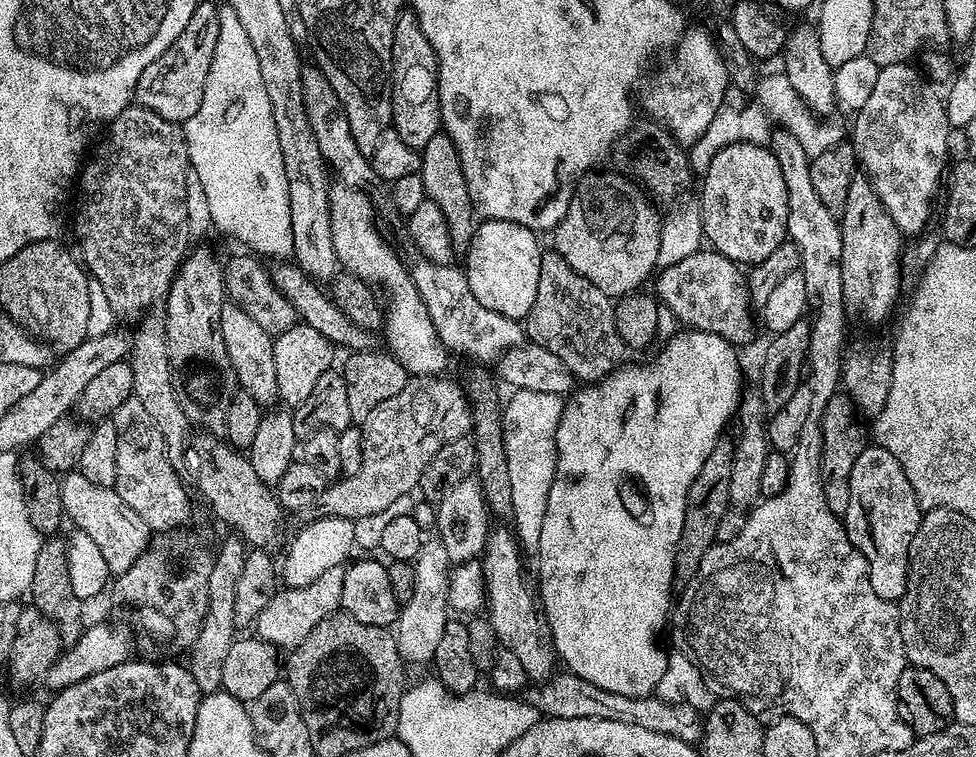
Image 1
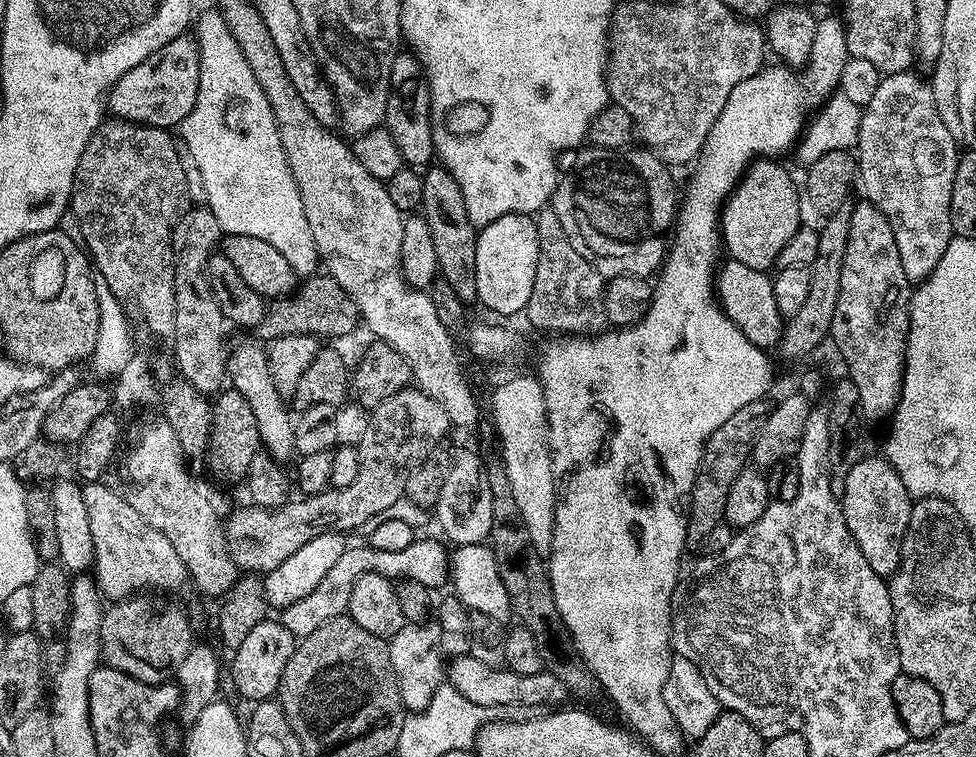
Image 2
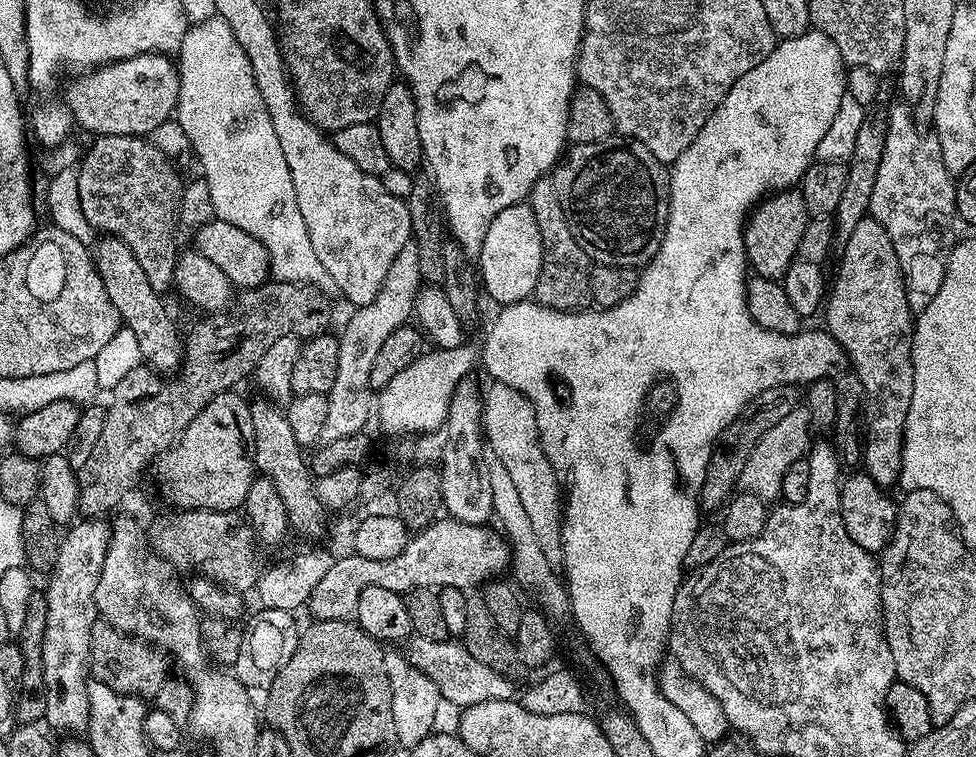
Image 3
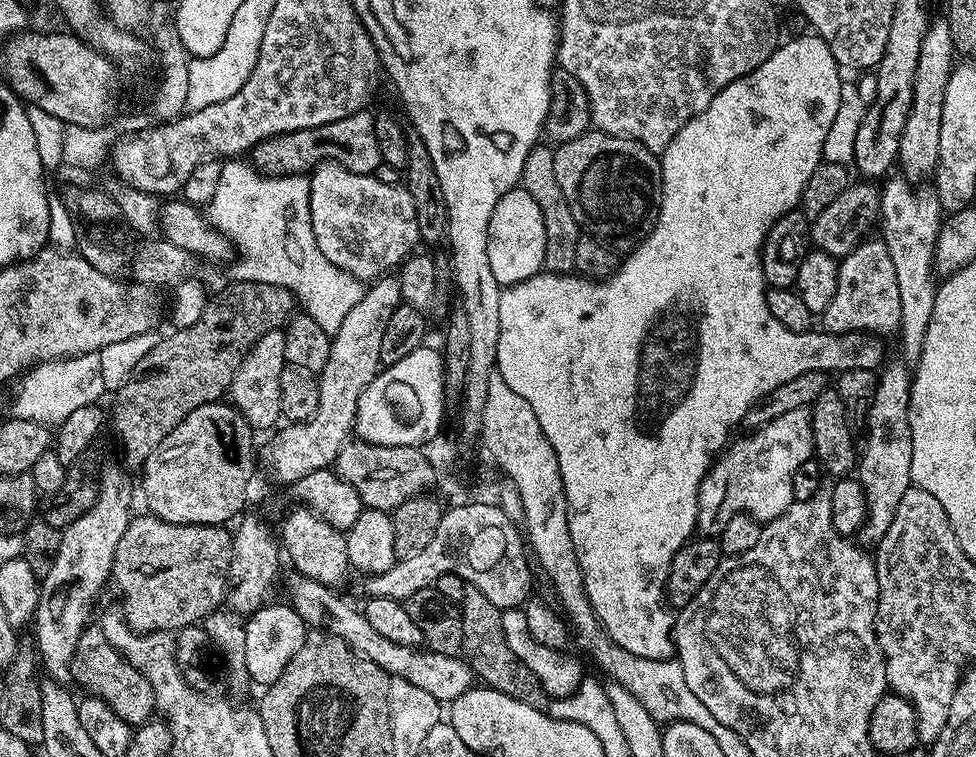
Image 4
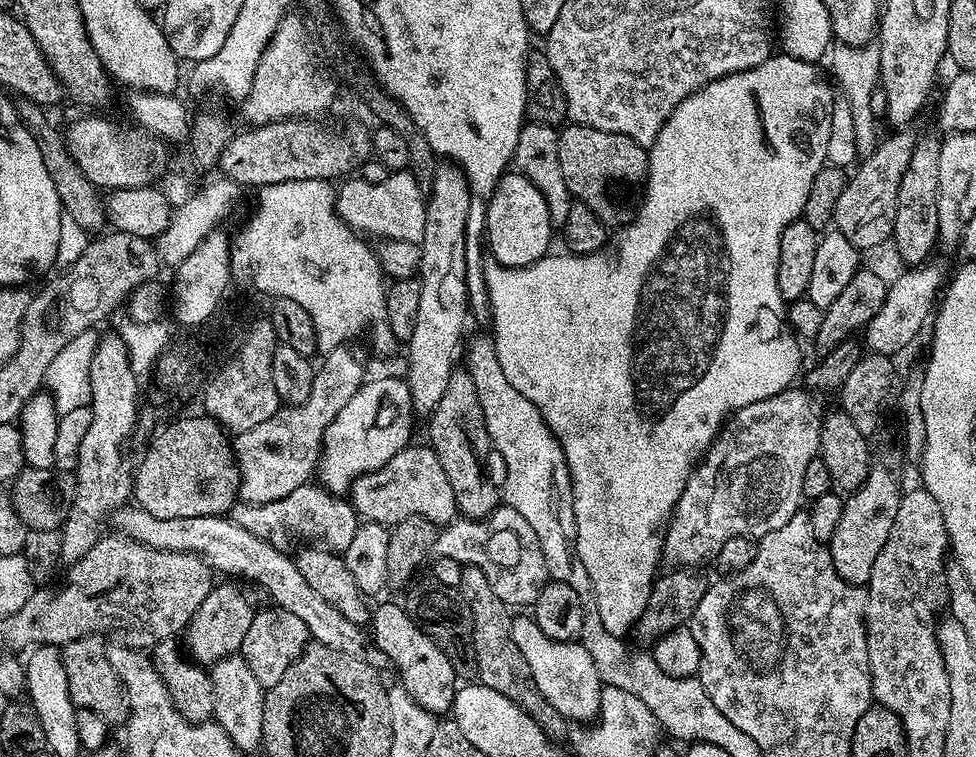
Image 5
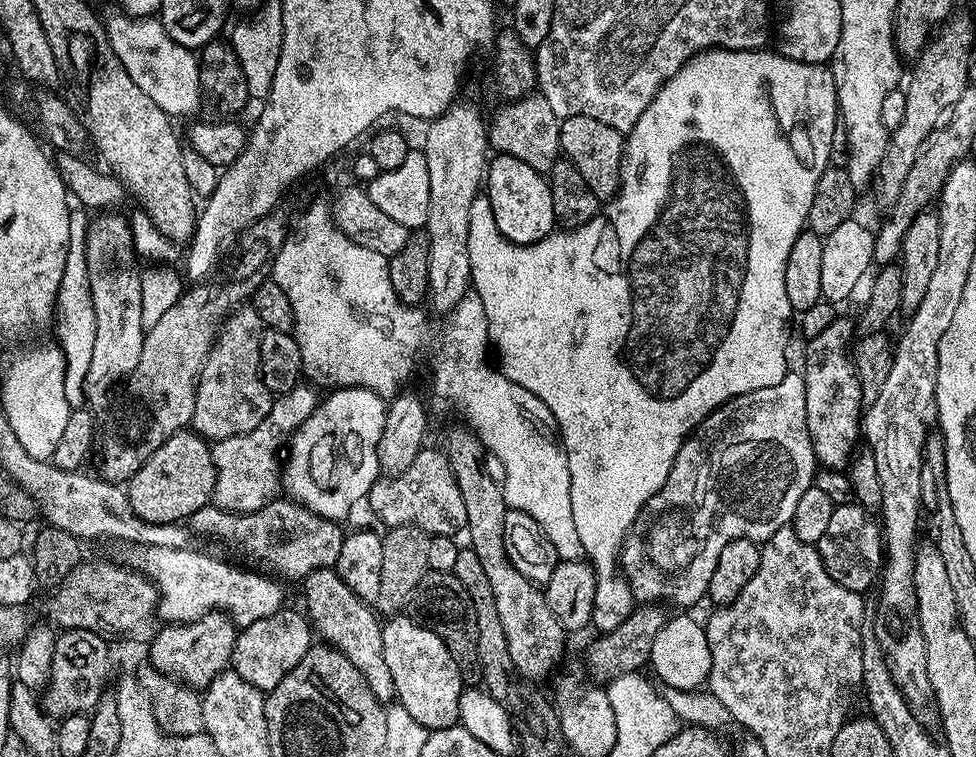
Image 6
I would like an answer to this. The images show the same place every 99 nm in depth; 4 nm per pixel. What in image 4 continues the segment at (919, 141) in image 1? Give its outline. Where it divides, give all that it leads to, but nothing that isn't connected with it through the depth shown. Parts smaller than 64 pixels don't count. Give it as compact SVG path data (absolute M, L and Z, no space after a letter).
M902 176L881 185L880 238L884 242L896 271L900 292L900 355L901 362L910 370L921 360L926 330L934 310L937 285L934 279L933 252L944 211L935 191L928 187L918 190Z

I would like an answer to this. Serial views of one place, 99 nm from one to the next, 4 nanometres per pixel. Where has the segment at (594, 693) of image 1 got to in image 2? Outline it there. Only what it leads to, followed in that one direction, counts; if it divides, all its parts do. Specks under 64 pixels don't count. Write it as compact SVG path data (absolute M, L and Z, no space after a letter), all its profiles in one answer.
M460 654L455 657L452 665L446 668L446 680L458 690L458 694L470 698L470 702L478 702L493 710L507 710L510 706L560 706L564 699L569 699L569 692L554 674L543 671L538 674L518 674L509 668L486 666L486 662L478 662L471 654Z

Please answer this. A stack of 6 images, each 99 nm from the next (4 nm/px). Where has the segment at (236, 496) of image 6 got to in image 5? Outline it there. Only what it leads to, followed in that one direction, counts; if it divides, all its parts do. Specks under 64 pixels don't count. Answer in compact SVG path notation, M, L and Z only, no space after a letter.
M352 346L335 348L323 359L316 368L314 387L306 402L298 406L281 406L273 416L266 418L266 422L254 426L254 430L235 433L232 450L240 471L239 499L243 503L278 502L278 498L286 498L286 494L313 479L327 427L366 380L364 360Z

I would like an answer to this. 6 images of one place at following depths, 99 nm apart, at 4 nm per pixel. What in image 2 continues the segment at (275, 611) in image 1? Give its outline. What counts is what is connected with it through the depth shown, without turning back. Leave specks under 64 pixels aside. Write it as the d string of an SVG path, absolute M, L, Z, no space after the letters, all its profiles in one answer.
M416 538L413 539L410 546L406 546L406 550L378 550L371 546L363 546L364 548L345 547L338 562L335 562L334 566L327 571L322 582L310 594L306 595L306 598L301 598L298 602L293 602L283 608L278 616L280 623L284 624L286 630L290 630L290 634L297 638L314 634L314 630L318 630L318 626L330 622L330 618L338 618L347 613L350 590L354 586L354 582L358 582L358 578L362 578L364 572L382 574L387 580L393 582L402 580L422 582L422 586L426 586L429 590L437 590L436 588L442 587L443 584L447 585L450 580L450 552L447 547L443 548L445 545L439 539L437 540Z

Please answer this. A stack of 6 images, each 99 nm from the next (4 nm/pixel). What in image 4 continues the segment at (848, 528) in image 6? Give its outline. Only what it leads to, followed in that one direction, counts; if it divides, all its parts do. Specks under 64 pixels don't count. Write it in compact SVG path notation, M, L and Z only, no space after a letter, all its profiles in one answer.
M898 360L889 361L877 375L874 398L865 415L866 442L861 447L856 466L856 479L863 488L867 514L860 527L858 540L861 545L875 545L885 536L894 520L894 513L906 490L912 487L910 474L913 438L909 422L909 390L911 373Z

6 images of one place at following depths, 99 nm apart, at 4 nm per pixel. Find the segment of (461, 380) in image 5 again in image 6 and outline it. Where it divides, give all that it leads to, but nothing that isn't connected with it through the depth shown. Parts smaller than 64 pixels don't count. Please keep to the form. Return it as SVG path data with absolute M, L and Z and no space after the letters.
M461 426L460 429L452 428L448 432L448 437L442 443L442 451L447 456L454 478L458 482L458 491L462 493L462 506L466 506L466 529L467 543L478 554L478 559L486 570L486 578L490 578L490 590L494 590L494 606L498 606L498 618L502 618L502 630L506 630L506 646L510 646L510 660L522 674L524 679L529 682L544 680L560 664L560 659L564 656L564 639L566 633L554 618L550 611L550 606L546 602L543 591L539 587L535 588L533 581L522 575L510 562L508 551L504 545L504 523L508 513L508 503L504 501L504 489L501 481L492 477L492 472L488 469L488 464L484 461L486 449L484 443L478 439L467 427Z

